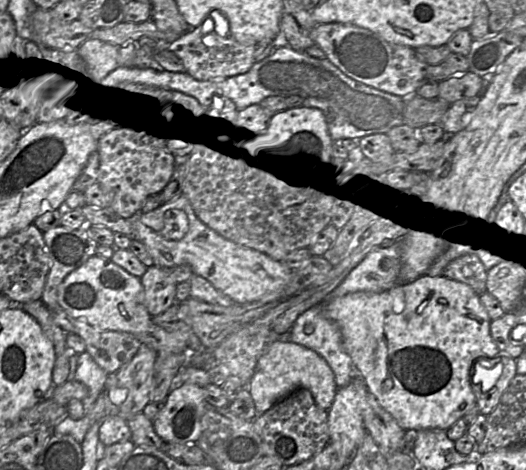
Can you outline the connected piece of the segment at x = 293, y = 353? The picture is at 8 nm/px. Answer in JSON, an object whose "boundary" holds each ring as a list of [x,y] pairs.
{"boundary":[[[276,340],[258,359],[254,374],[246,386],[252,396],[257,413],[264,413],[279,400],[297,389],[311,392],[316,404],[328,411],[338,390],[335,375],[327,362],[313,350],[288,340]]]}

